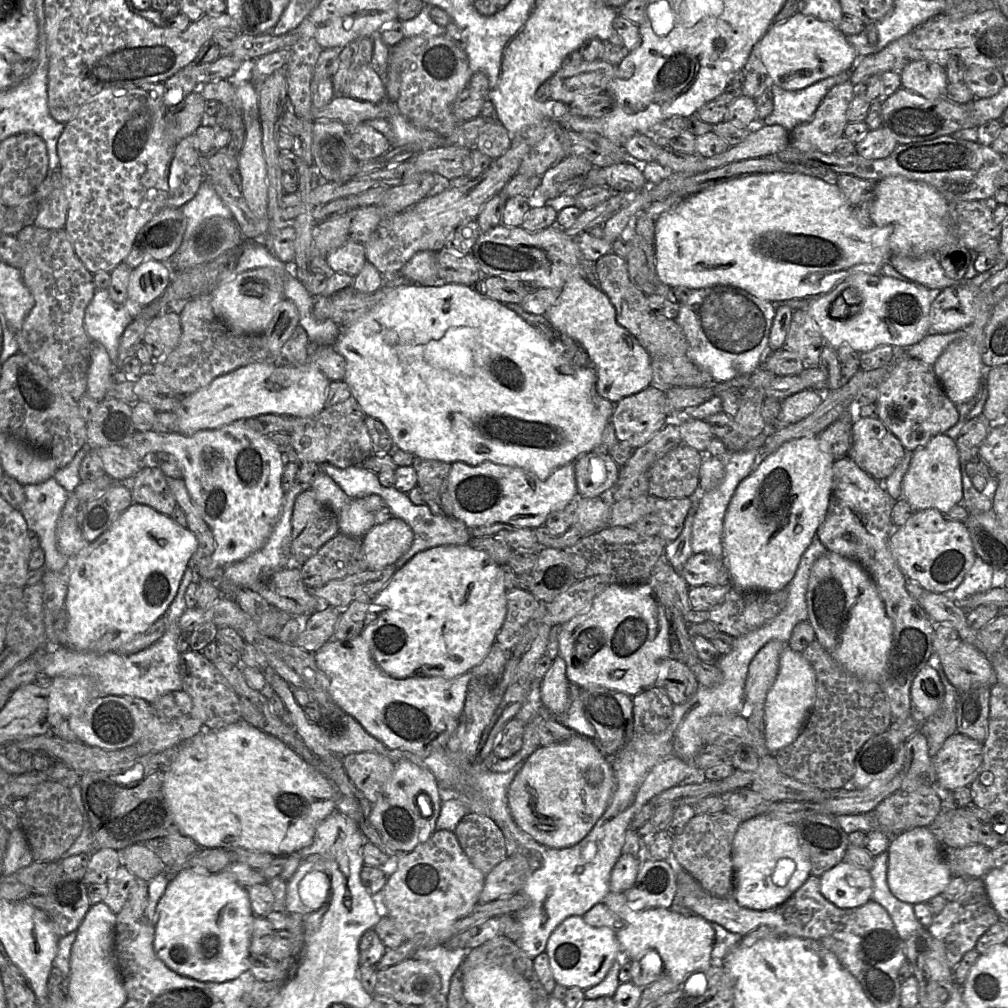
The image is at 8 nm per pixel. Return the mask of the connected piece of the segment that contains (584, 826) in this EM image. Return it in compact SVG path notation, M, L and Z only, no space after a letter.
M575 734L560 743L538 747L522 764L507 791L515 823L539 844L564 848L582 840L607 808L614 790L611 760L591 738Z

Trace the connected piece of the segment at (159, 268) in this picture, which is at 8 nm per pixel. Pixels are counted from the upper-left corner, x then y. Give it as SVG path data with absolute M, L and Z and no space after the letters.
M149 260L133 268L128 299L146 306L158 299L169 285L174 272L167 262Z

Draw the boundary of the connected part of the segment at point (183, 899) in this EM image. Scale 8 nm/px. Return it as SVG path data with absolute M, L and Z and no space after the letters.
M184 868L176 872L160 897L154 924L154 950L174 972L200 982L225 982L250 968L250 939L254 914L248 894L226 869L211 874L206 868Z

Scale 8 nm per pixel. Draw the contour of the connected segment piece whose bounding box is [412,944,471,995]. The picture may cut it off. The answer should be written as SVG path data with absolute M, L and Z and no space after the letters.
M439 944L416 950L412 958L429 963L437 971L441 979L440 992L443 995L447 995L452 975L461 966L470 950L449 948L444 944Z

